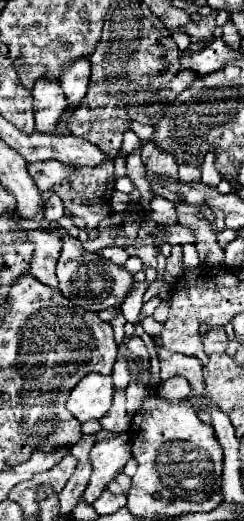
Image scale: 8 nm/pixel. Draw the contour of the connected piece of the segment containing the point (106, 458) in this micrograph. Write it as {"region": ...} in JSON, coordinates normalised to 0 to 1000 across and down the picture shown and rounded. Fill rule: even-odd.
{"region":[[[484,833],[459,841],[426,841],[385,852],[369,864],[377,883],[377,917],[344,940],[344,960],[377,967],[443,933],[443,925],[508,898],[508,891],[541,879],[533,837]]]}

